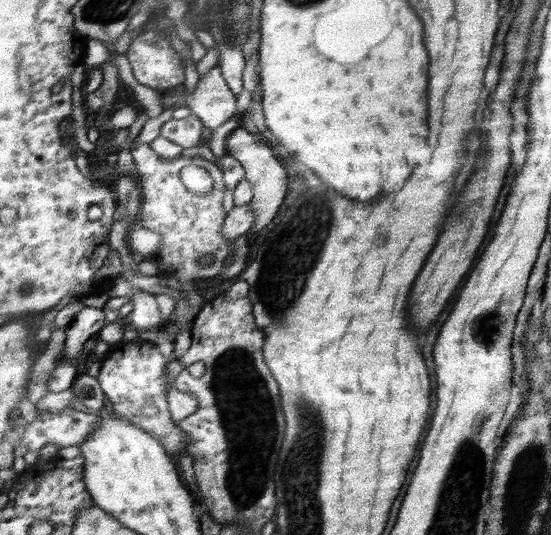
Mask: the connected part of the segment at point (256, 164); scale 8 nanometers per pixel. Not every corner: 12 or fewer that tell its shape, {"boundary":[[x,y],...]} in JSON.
{"boundary":[[239,127],[226,153],[241,163],[253,186],[249,203],[265,228],[287,192],[287,172],[276,151]]}

